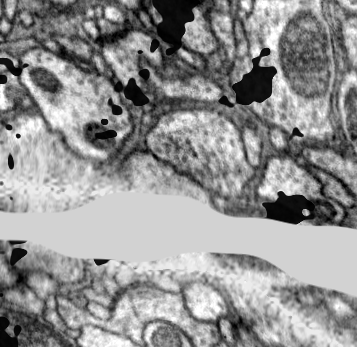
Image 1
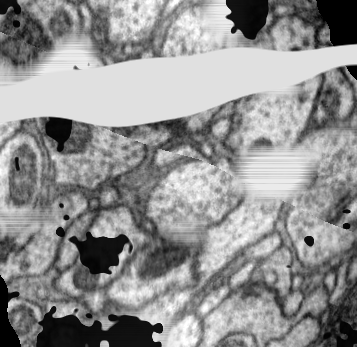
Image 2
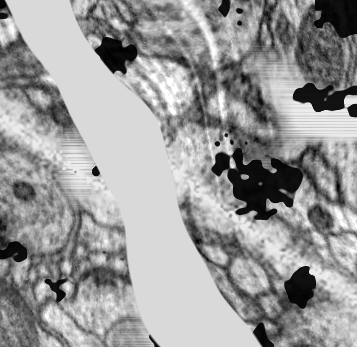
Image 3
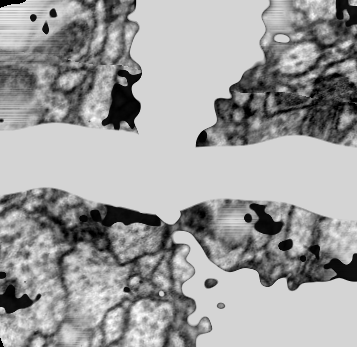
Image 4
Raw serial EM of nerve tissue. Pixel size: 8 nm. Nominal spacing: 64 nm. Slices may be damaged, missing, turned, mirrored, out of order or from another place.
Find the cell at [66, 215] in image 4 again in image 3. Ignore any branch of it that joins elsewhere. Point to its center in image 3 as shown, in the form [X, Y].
[305, 29]

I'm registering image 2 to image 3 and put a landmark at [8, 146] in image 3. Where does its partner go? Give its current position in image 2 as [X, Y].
[304, 129]

